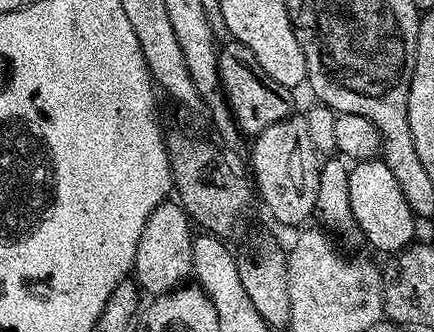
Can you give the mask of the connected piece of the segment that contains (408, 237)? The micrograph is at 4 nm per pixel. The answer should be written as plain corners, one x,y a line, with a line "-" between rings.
383,158
362,159
353,162
348,169
350,177
350,209
352,222
364,234
364,239
376,251
395,253
412,246
416,235
418,216
406,205
402,197
402,188
398,186
398,177
390,173

